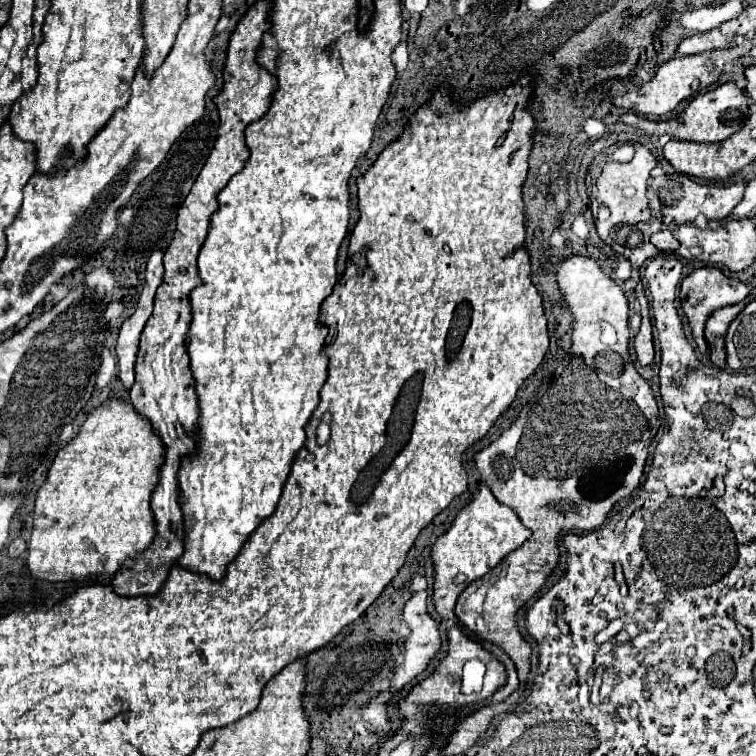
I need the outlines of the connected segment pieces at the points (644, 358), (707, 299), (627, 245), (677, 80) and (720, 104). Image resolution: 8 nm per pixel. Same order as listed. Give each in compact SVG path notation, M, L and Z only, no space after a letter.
M638 293L636 296L639 301L641 326L639 333L635 335L635 353L641 365L649 365L655 357L655 347L653 347L653 327L651 327L651 317L649 317L649 301L643 293Z
M701 267L695 269L693 273L689 273L683 283L681 283L681 307L689 319L691 331L693 331L693 339L697 343L697 347L701 349L701 353L707 351L707 341L703 337L703 329L705 329L705 321L709 319L709 315L721 307L727 305L735 305L739 301L743 301L749 295L749 287L737 279L729 279L723 275L723 271L719 271L717 267Z
M635 143L635 157L631 163L605 163L603 173L597 181L597 199L603 201L611 209L611 217L607 221L597 223L599 237L613 247L613 251L625 255L633 265L633 275L639 275L641 265L659 255L659 249L649 241L647 235L647 217L651 211L647 207L647 179L651 169L655 167L655 157L649 149Z
M741 45L741 47L731 47L731 49L717 49L713 53L699 53L693 57L675 57L667 61L665 65L659 67L657 75L645 83L639 91L627 91L621 97L615 97L613 103L617 107L623 107L625 111L633 111L637 115L655 115L655 117L665 117L669 115L683 99L689 99L695 95L695 81L701 83L701 89L717 83L717 79L723 73L723 65L729 63L731 59L737 59L745 55L753 45Z
M725 83L713 91L699 93L689 107L683 111L681 117L669 119L669 121L649 121L645 119L645 131L651 135L657 135L657 123L659 123L659 135L671 135L681 141L695 141L695 143L719 143L737 133L745 121L749 119L749 99L747 95L733 83Z

